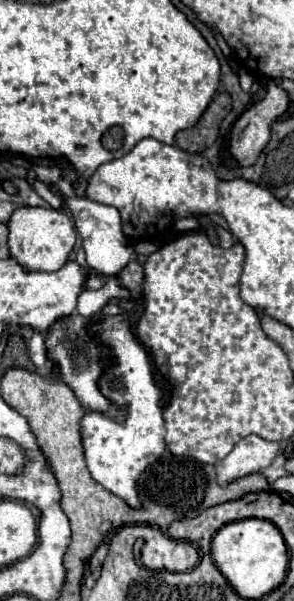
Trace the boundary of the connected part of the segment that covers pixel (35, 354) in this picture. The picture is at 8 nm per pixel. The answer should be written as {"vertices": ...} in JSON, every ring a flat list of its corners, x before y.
{"vertices":[[34,333,30,343,28,343,28,353,30,353,30,361,36,365,36,367,42,367,48,359,46,359,46,347,44,347,44,341,46,341,46,333]]}

